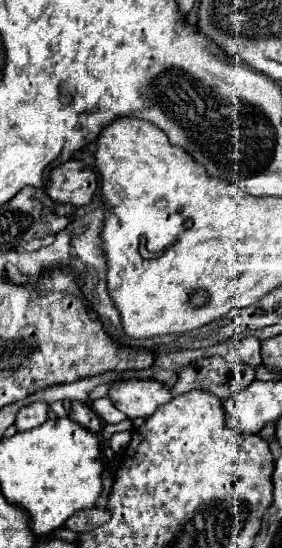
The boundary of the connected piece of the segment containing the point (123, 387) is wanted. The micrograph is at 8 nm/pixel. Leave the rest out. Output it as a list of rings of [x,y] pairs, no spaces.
[[[129,378],[113,382],[109,386],[109,398],[115,404],[115,408],[119,408],[127,418],[133,420],[139,416],[151,416],[157,410],[157,406],[169,402],[173,396],[171,390],[157,380]]]

